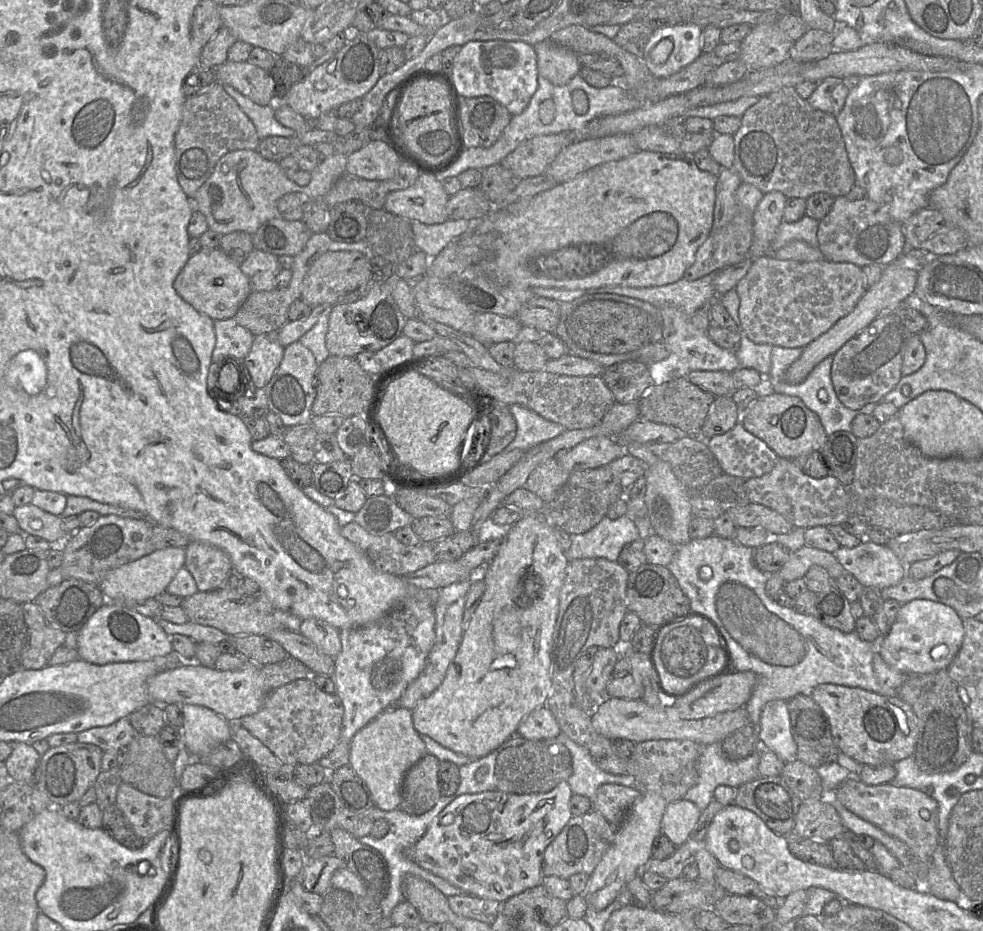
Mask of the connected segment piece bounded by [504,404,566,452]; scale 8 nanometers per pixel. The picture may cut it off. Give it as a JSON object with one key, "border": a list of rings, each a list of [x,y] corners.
{"border":[[[519,404],[509,405],[509,410],[516,420],[517,431],[515,438],[504,449],[504,452],[514,449],[527,451],[542,442],[559,436],[566,430],[561,424],[547,420]]]}

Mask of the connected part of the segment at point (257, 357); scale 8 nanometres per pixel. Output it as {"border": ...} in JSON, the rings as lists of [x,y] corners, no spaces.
{"border":[[[278,331],[254,336],[245,365],[255,388],[264,388],[280,365],[284,349],[278,339]]]}

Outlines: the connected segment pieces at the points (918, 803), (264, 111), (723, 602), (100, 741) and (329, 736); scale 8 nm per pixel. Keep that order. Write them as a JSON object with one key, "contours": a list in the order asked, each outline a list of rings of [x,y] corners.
{"contours":[[[[849,777],[830,795],[847,810],[902,841],[923,863],[930,863],[942,843],[938,828],[938,803],[927,793],[893,784],[867,785],[856,777]]],[[[221,84],[241,110],[248,116],[255,126],[260,140],[271,136],[295,137],[294,130],[284,127],[275,118],[275,106],[261,106],[242,95],[235,88],[227,84]]],[[[716,535],[694,539],[676,548],[667,568],[689,599],[690,608],[707,615],[717,624],[729,648],[733,671],[750,671],[757,677],[752,694],[744,706],[750,722],[757,728],[757,735],[761,712],[769,701],[788,701],[798,694],[810,694],[820,684],[856,687],[879,695],[897,695],[907,674],[889,667],[876,652],[876,643],[862,640],[854,631],[843,633],[827,627],[815,616],[799,614],[792,607],[782,607],[766,594],[769,575],[754,564],[755,549],[742,546],[733,538],[723,539]]],[[[121,718],[111,725],[93,727],[77,733],[77,741],[94,744],[105,752],[119,750],[124,746],[128,746],[136,736],[136,733],[129,718]]],[[[311,675],[269,692],[261,709],[239,719],[239,723],[265,745],[285,768],[293,768],[317,763],[334,749],[340,740],[343,714],[341,699],[335,693],[320,690]]]]}

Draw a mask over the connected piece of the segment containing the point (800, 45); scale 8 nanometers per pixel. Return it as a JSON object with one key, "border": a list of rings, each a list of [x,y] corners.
{"border":[[[808,29],[807,32],[796,40],[789,54],[789,59],[797,62],[810,63],[826,58],[833,49],[834,33],[818,29]]]}

